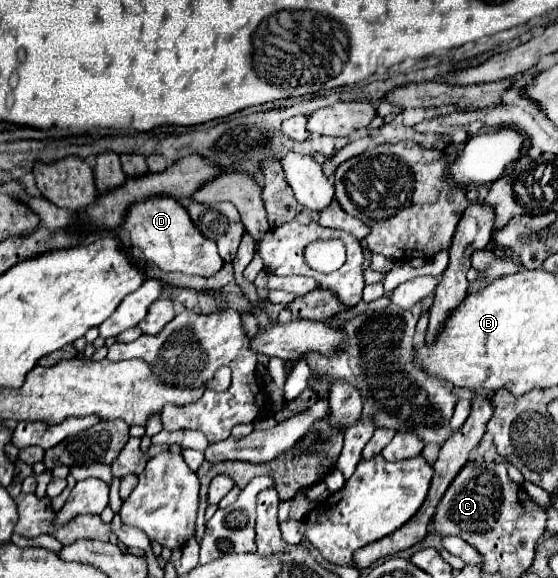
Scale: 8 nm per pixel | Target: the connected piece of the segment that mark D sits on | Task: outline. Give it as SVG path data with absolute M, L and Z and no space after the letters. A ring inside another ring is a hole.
M151 197L131 205L123 217L121 229L129 235L135 251L141 253L149 265L155 265L165 273L179 271L187 275L211 277L225 265L215 249L215 243L207 243L207 239L191 223L185 207L175 197Z

